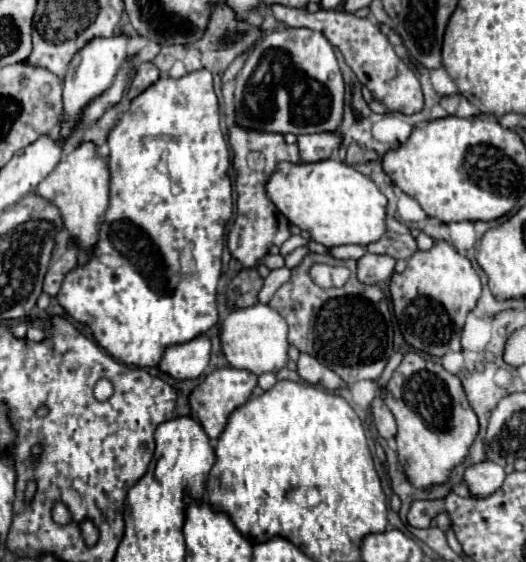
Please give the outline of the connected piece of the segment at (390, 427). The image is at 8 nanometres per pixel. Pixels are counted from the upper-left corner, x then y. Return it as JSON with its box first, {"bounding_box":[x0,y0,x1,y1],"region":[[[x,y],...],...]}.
{"bounding_box":[372,398,396,440],"region":[[[374,398],[372,414],[374,414],[374,424],[378,428],[378,434],[386,440],[394,438],[396,436],[396,420],[394,420],[392,412],[388,410],[388,406],[384,404],[382,398]]]}

